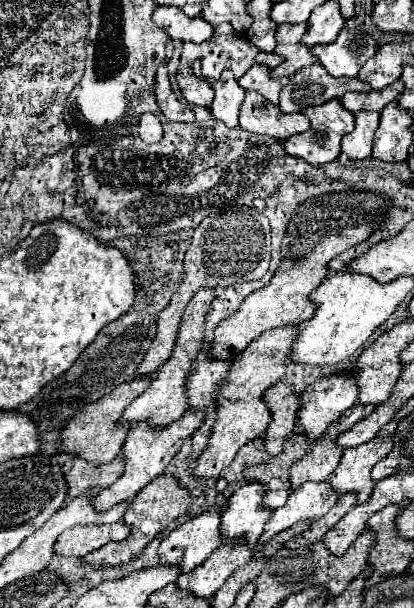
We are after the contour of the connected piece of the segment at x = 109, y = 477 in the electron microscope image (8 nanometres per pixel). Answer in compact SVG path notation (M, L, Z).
M76 456L62 464L62 472L68 486L68 496L66 496L66 504L68 504L68 500L74 500L80 494L94 496L100 490L114 484L124 472L124 462L116 458L114 464L92 466L90 462Z

